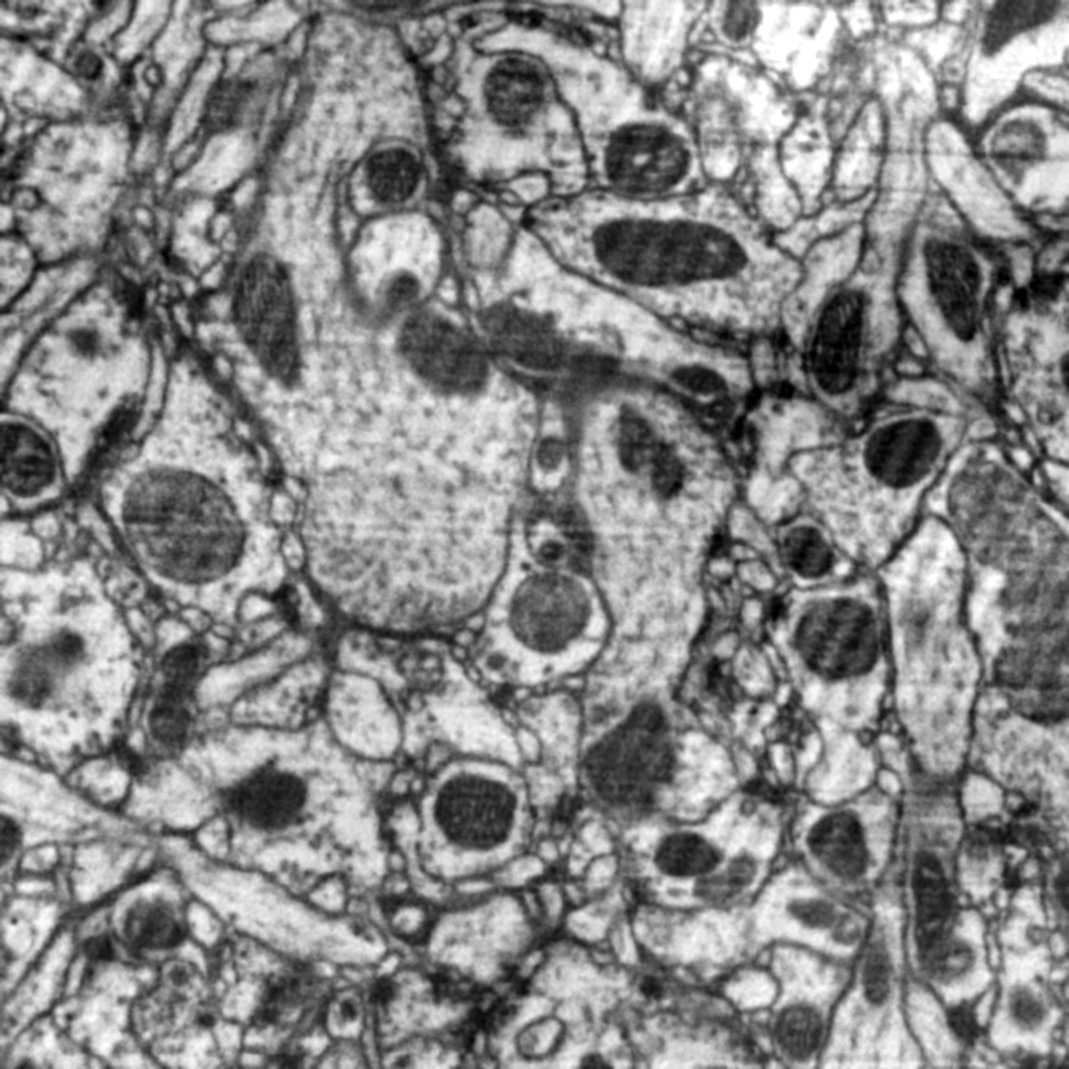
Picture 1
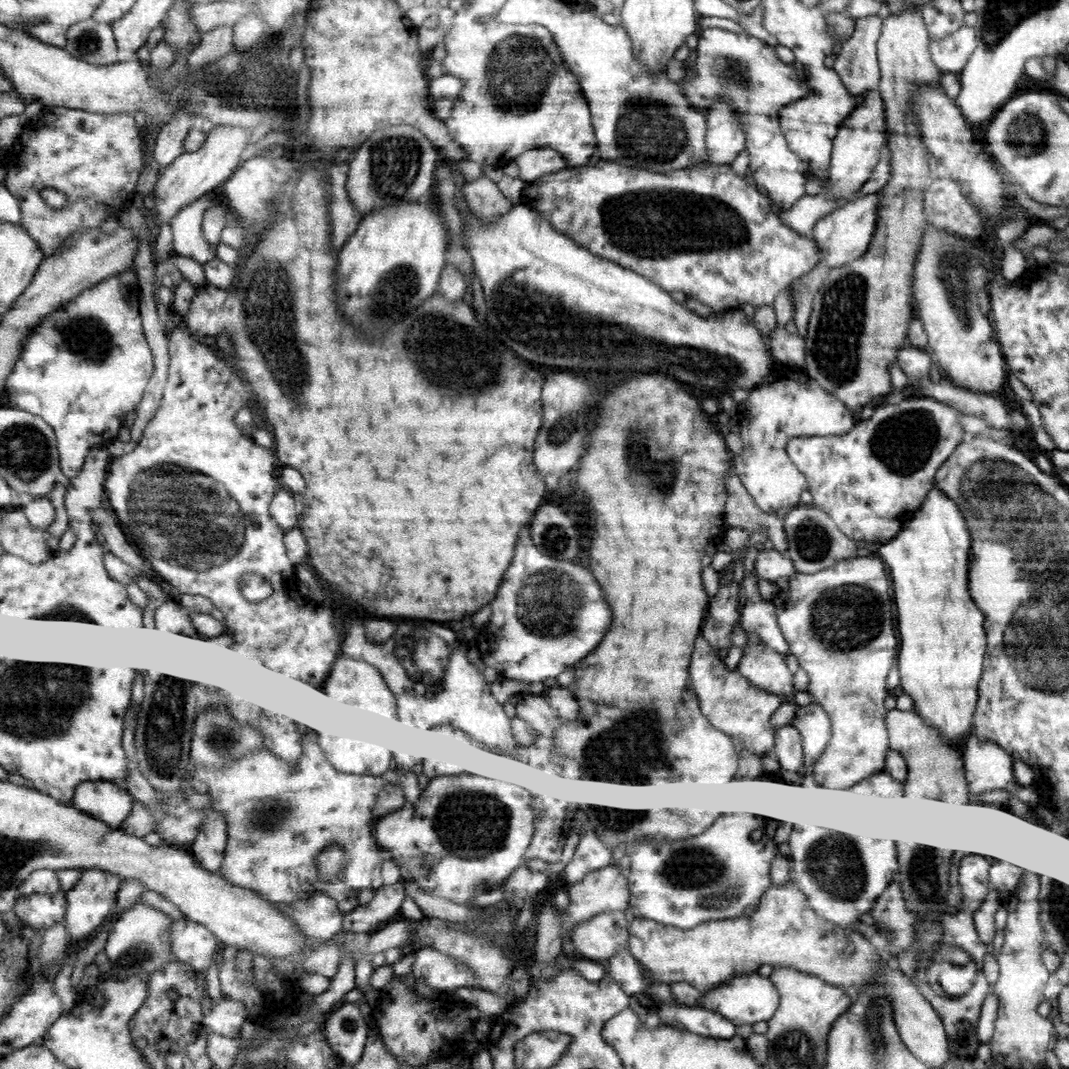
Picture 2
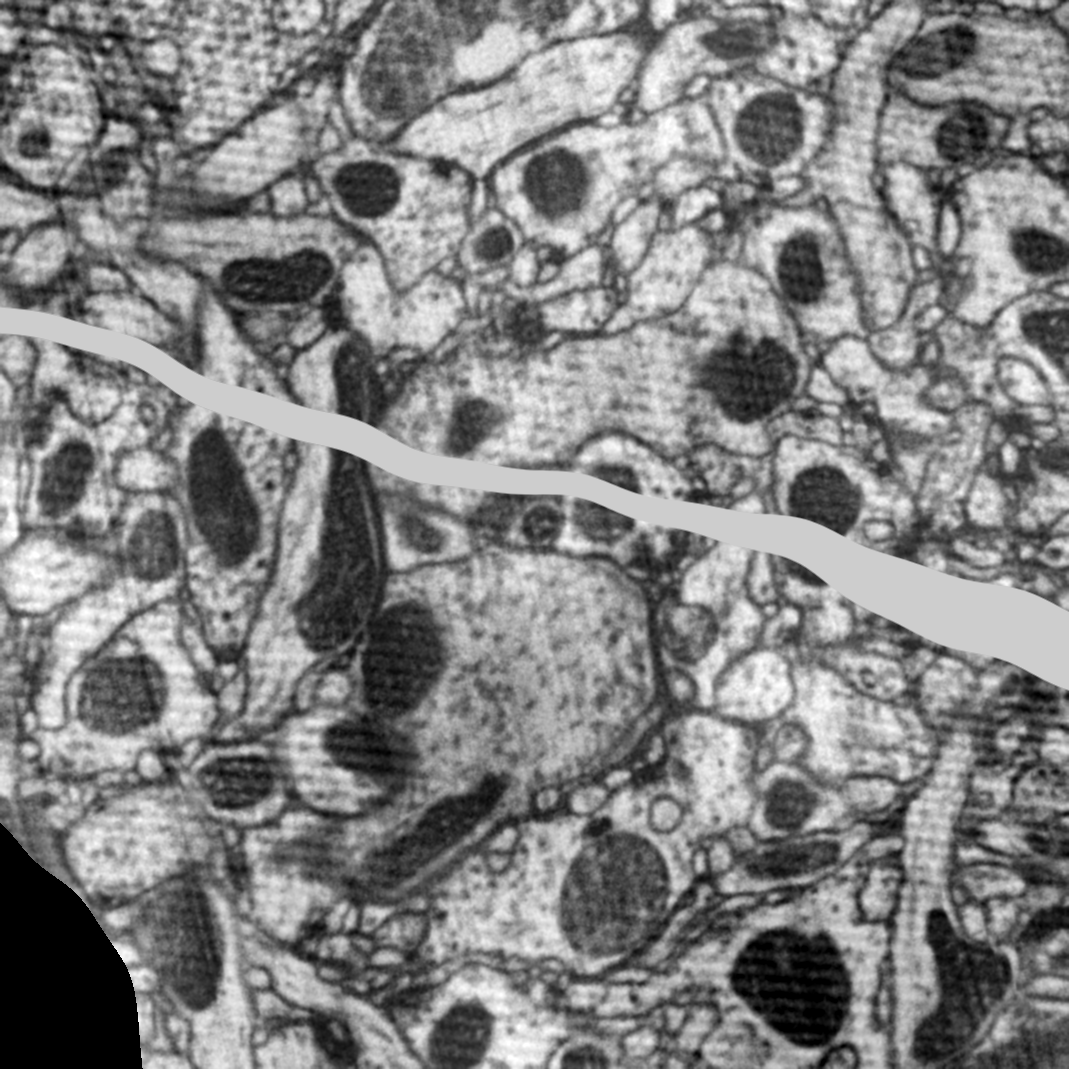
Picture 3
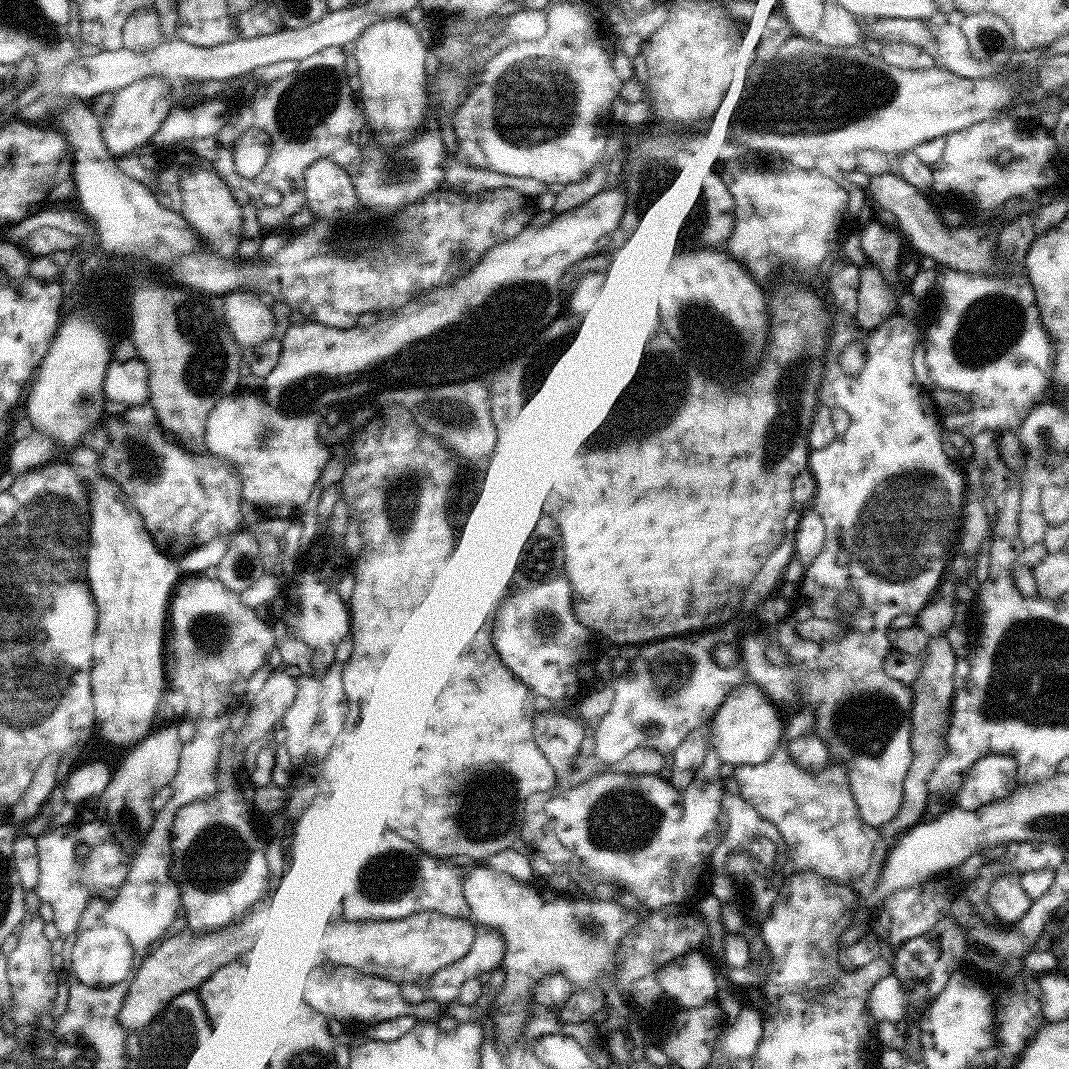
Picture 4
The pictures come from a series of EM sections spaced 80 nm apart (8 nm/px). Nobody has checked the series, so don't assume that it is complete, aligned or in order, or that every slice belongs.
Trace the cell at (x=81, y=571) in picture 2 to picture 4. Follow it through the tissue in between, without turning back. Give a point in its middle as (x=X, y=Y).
(x=1049, y=681)

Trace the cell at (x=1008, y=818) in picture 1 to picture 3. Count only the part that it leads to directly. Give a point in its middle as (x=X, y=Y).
(x=670, y=2)

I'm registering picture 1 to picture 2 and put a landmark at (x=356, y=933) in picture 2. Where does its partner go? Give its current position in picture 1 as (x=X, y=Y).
(x=359, y=921)

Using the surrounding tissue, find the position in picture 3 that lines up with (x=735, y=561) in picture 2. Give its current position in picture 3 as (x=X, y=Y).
(x=525, y=317)

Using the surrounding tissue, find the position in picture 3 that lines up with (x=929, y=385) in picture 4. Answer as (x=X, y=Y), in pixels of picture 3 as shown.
(x=493, y=967)

